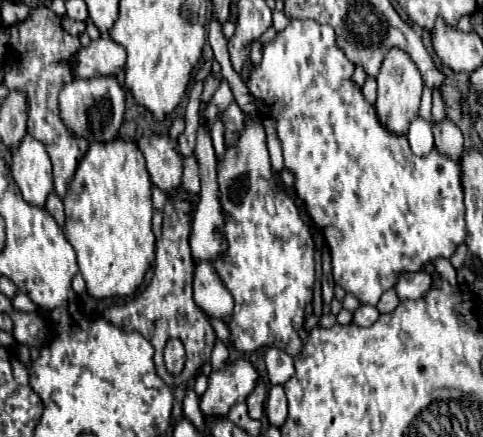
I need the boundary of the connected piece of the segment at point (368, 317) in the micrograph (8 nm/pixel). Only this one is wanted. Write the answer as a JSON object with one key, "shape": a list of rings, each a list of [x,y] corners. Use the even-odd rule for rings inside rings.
{"shape":[[[360,305],[356,311],[354,311],[354,323],[360,325],[360,327],[368,327],[372,325],[374,321],[378,321],[380,317],[380,311],[372,305]]]}

